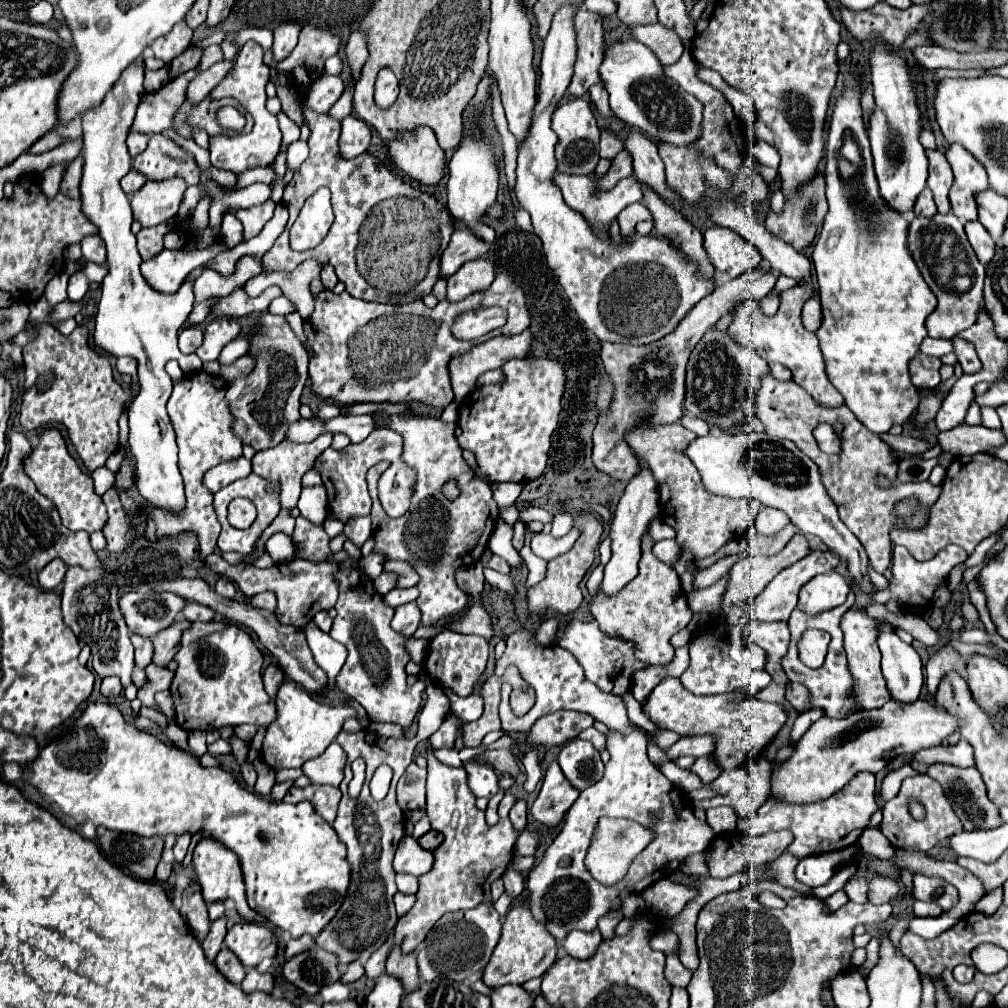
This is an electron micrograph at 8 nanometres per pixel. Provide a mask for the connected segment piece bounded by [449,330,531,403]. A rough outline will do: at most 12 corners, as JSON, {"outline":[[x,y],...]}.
{"outline":[[531,332],[477,344],[449,362],[454,401],[477,388],[477,378],[527,356]]}

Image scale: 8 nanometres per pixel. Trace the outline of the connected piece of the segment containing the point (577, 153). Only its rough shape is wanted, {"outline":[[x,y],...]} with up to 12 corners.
{"outline":[[583,98],[553,112],[557,170],[589,176],[599,126]]}

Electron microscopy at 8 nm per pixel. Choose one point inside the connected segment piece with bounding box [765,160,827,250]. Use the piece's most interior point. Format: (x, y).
(801, 218)

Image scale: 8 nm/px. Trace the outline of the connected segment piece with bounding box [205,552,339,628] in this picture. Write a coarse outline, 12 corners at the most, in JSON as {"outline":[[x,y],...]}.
{"outline":[[291,560],[269,570],[231,566],[211,570],[245,596],[271,590],[281,624],[303,628],[337,602],[337,562]]}

